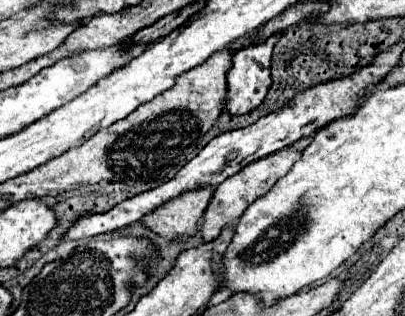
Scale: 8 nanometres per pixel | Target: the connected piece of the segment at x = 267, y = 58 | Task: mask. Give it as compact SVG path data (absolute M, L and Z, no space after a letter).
M277 33L269 37L265 43L249 45L233 53L233 67L227 71L227 111L231 115L245 115L257 109L267 97L267 91L271 87L271 51L275 47L275 41L279 41L279 37L281 35Z

